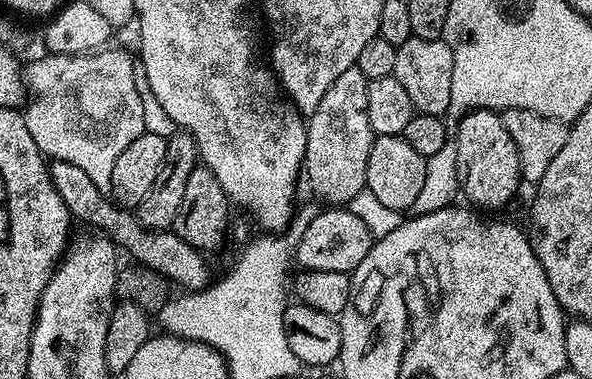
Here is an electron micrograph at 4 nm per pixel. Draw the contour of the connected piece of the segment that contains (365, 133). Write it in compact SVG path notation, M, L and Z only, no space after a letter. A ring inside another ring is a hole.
M356 66L346 69L330 89L326 97L318 101L318 109L307 116L306 153L303 174L312 186L315 198L324 205L348 205L366 187L366 161L370 161L370 149L374 138L370 129L370 117L366 115L366 89L368 79Z

